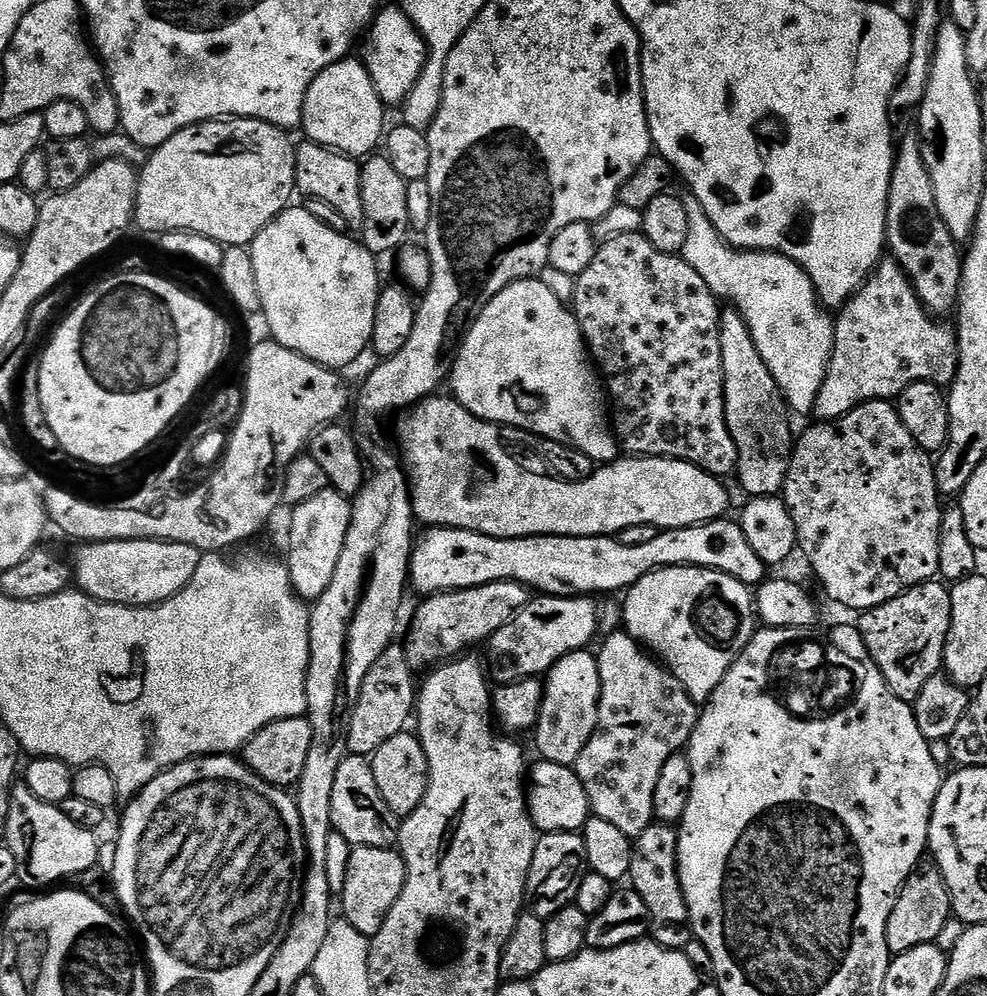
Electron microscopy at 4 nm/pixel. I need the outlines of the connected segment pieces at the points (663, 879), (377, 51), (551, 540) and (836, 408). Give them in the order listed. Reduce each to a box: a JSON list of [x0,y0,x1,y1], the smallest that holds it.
[[627,822,694,950],[362,6,428,106],[408,518,766,597],[814,258,960,422]]

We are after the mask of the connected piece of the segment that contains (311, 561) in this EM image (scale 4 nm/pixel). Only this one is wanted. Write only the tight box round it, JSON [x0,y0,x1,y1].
[286,486,352,602]

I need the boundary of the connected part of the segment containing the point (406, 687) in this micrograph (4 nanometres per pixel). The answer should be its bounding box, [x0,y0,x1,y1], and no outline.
[347,642,418,758]

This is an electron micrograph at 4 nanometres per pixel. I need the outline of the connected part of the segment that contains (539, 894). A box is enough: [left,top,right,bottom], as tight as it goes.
[524,832,589,920]

